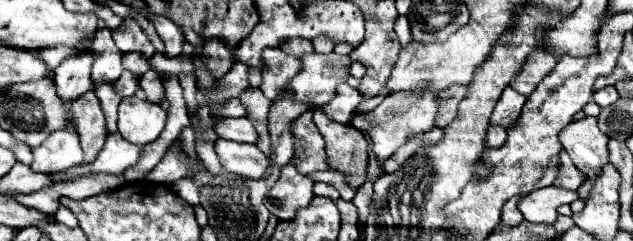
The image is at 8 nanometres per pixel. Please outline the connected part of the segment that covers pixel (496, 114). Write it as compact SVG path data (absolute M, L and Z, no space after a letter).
M510 86L504 88L494 112L492 112L492 118L490 118L490 124L496 124L496 126L502 126L502 128L512 128L514 122L520 118L520 112L522 112L522 106L526 102L526 96L518 94L516 90L512 90Z

